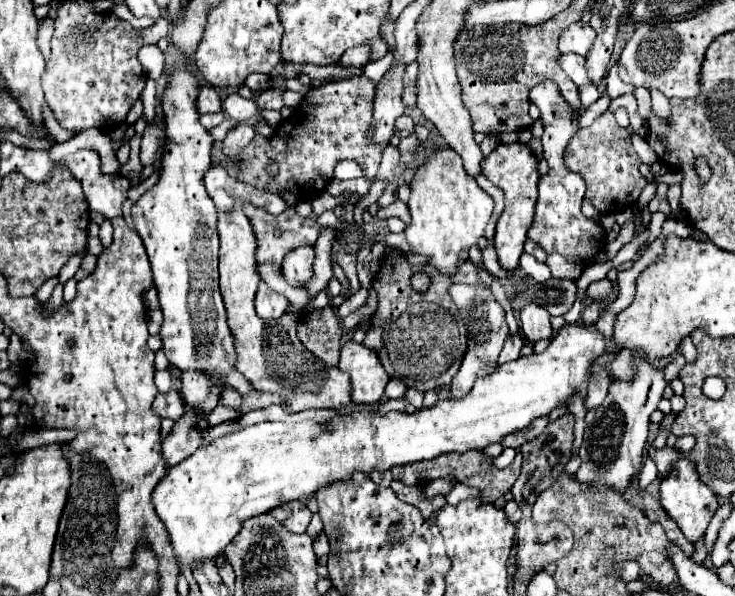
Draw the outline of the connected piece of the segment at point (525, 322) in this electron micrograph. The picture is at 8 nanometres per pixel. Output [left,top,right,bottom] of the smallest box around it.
[520,303,552,343]

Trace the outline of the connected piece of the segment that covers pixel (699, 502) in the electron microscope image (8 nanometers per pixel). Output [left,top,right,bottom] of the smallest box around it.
[660,459,718,543]

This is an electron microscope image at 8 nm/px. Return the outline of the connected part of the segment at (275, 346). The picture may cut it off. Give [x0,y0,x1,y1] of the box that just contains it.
[218,201,350,413]

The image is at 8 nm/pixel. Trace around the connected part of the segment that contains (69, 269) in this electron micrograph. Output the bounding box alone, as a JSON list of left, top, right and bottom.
[58,250,86,284]

